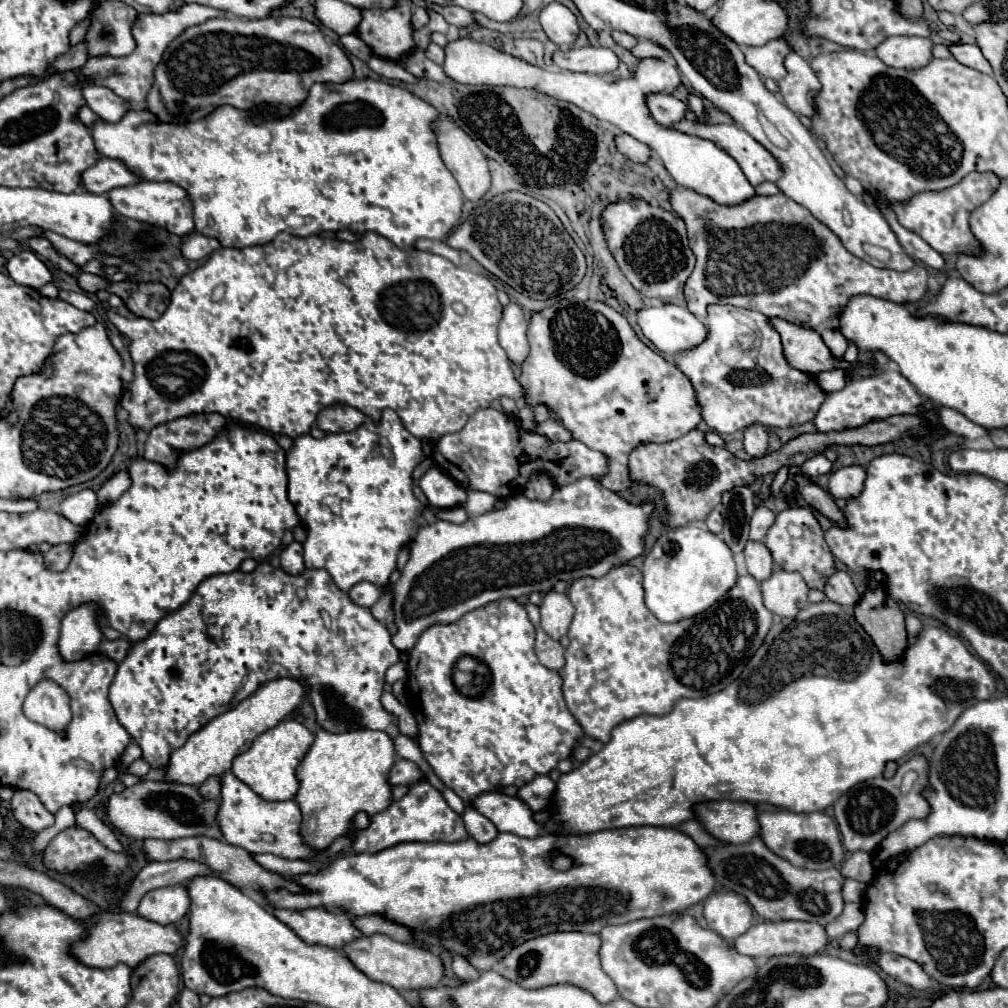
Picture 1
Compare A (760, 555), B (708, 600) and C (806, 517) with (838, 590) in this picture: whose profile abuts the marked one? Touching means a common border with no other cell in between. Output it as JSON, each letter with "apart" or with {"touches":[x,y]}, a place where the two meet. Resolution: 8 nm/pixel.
{"A":"apart","B":"apart","C":{"touches":[827,579]}}

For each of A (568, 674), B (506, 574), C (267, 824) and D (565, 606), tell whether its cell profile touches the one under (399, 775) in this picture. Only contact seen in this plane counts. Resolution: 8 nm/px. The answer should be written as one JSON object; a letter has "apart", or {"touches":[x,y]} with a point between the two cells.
{"A":"apart","B":"apart","C":"apart","D":"apart"}

